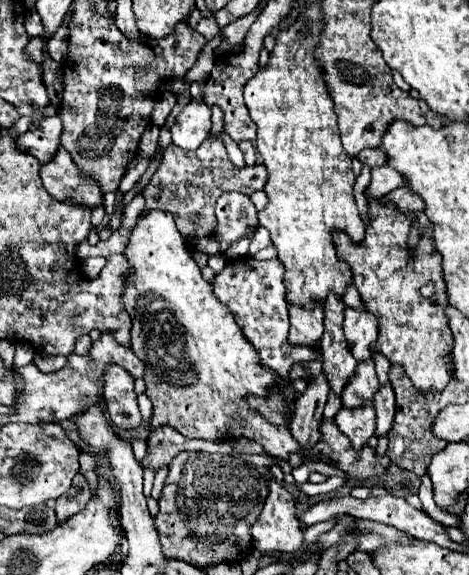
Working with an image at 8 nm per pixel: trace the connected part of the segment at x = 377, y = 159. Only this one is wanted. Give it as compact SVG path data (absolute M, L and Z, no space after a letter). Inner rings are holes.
M375 148L375 150L363 150L363 152L359 152L357 160L361 160L363 164L369 164L371 168L375 168L375 166L387 164L387 154L385 154L381 148Z

